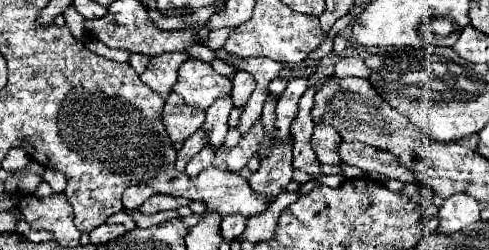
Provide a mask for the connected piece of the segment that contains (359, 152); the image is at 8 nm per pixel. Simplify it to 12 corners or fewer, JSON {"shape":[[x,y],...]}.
{"shape":[[341,143],[343,163],[365,173],[375,171],[389,179],[421,183],[387,151]]}

